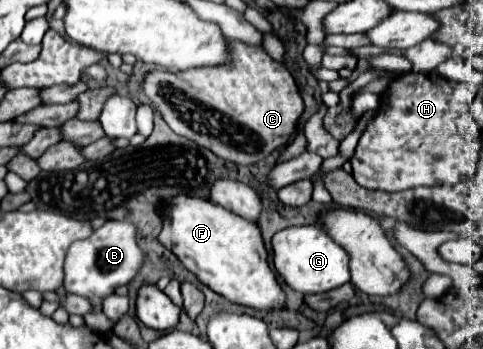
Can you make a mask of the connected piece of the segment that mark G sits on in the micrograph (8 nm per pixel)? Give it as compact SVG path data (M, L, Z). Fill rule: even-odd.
M291 226L273 236L273 264L281 278L297 292L319 294L349 282L349 252L345 252L321 226Z

